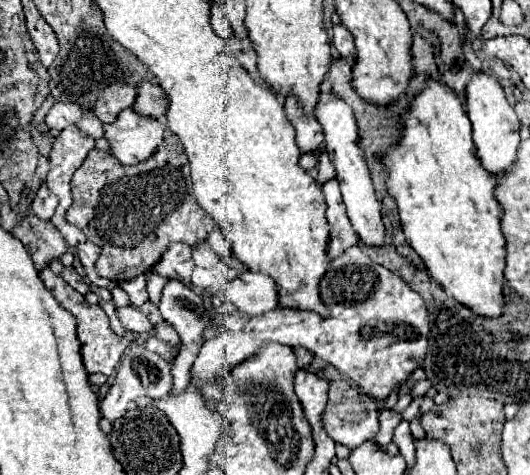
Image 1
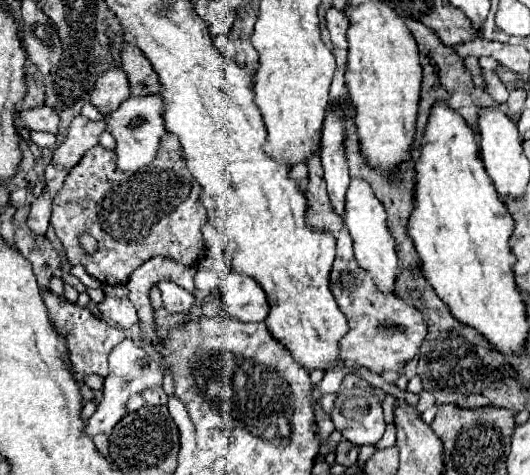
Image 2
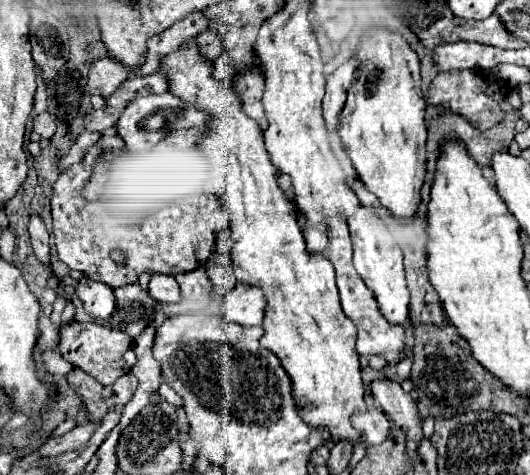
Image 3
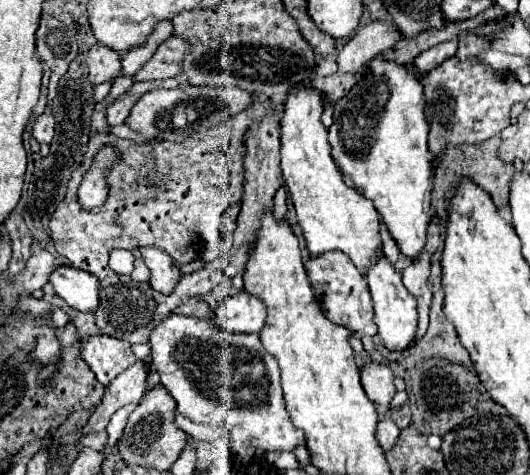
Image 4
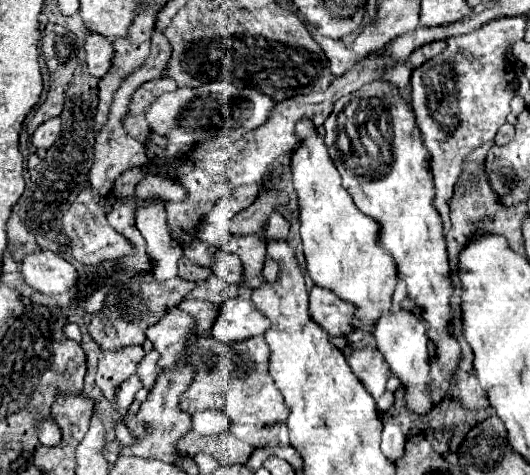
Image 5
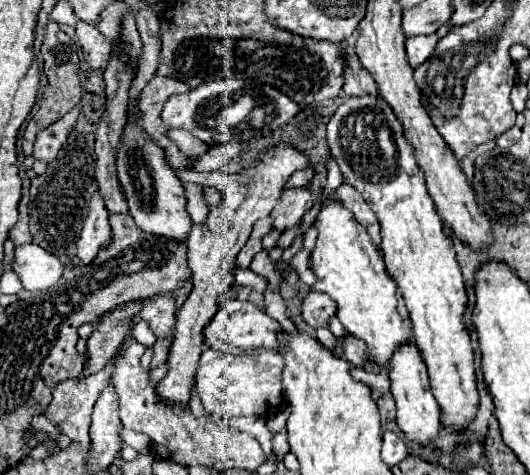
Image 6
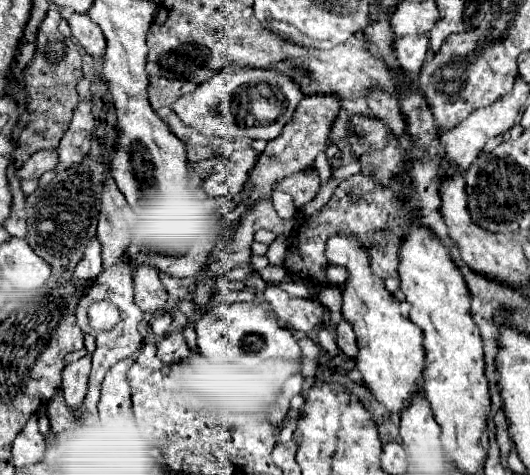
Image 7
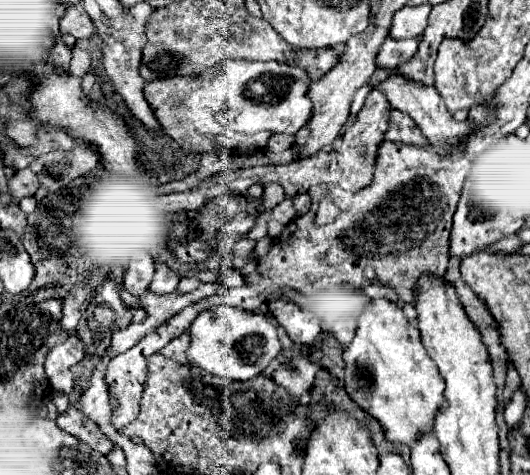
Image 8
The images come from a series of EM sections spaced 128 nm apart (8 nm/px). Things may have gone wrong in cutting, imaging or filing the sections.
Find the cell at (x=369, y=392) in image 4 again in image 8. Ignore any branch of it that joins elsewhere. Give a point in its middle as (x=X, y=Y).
(x=344, y=330)

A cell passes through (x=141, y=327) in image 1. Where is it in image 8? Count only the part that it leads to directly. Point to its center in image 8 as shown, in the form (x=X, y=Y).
(x=5, y=253)

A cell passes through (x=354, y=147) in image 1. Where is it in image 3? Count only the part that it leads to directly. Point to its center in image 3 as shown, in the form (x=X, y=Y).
(x=378, y=259)

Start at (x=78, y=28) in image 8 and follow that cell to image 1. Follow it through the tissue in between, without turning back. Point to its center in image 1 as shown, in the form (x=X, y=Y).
(x=116, y=98)

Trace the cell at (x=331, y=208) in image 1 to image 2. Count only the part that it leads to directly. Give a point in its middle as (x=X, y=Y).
(x=334, y=162)

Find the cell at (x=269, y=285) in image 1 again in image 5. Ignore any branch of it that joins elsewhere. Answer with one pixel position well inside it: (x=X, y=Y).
(x=239, y=319)

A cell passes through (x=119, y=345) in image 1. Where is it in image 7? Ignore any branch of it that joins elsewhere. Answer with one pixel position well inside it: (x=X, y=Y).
(x=193, y=428)

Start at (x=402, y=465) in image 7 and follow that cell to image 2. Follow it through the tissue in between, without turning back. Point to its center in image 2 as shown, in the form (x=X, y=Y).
(x=359, y=417)

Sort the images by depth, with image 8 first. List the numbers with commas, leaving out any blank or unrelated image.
8, 7, 6, 5, 4, 3, 2, 1

